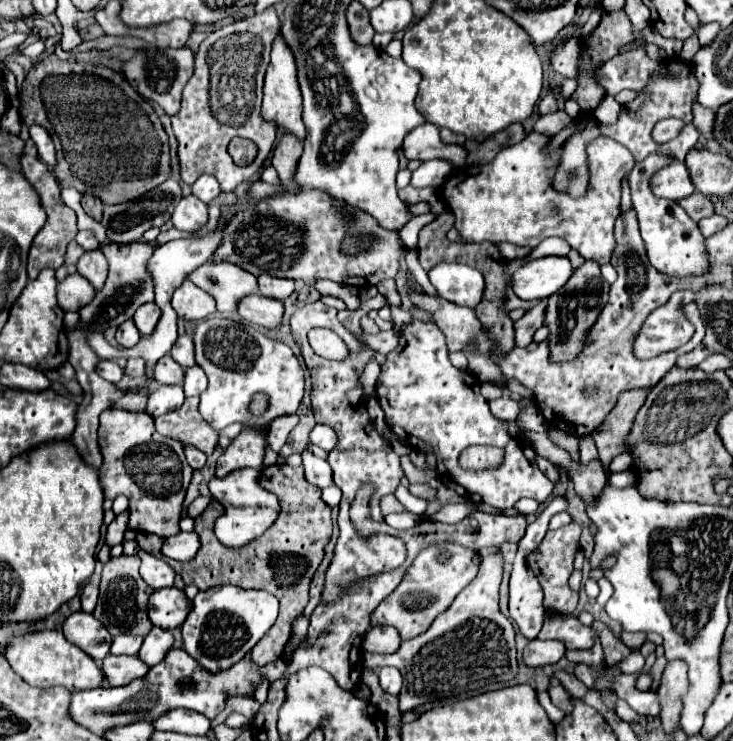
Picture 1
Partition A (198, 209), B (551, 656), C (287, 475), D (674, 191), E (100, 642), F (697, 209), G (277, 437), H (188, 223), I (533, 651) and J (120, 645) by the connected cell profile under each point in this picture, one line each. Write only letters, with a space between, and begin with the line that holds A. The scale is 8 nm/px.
A H
B I
C
D
E
F
G
J

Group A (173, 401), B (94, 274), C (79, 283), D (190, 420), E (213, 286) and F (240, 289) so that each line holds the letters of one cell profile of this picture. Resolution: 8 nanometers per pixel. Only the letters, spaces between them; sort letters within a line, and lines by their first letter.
A
B
C
D
E F

